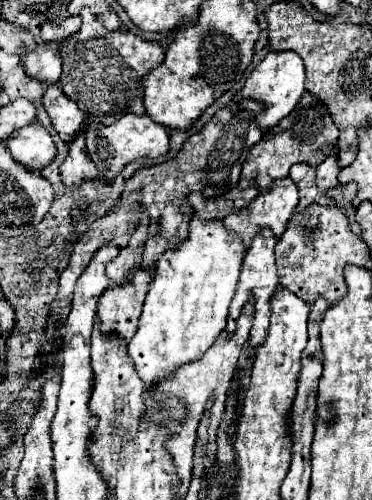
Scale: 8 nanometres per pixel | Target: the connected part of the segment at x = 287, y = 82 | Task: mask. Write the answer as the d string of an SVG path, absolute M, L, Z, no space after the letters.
M270 51L264 57L264 61L246 79L246 85L236 95L236 101L254 99L264 105L266 111L260 111L260 115L256 115L256 125L266 135L272 127L276 127L276 123L280 123L280 119L288 117L294 111L296 103L302 99L304 93L306 93L306 89L304 89L304 63L302 63L300 55L294 51L282 51L282 53Z

